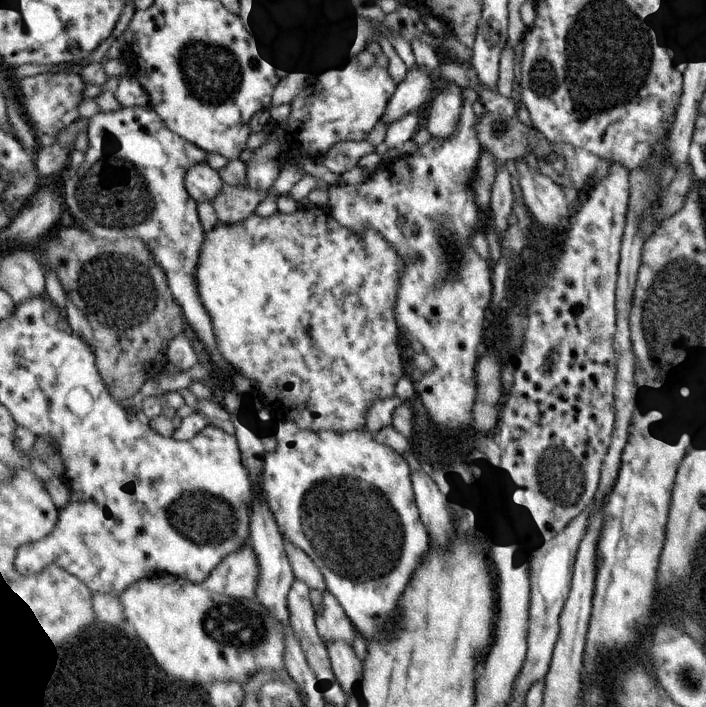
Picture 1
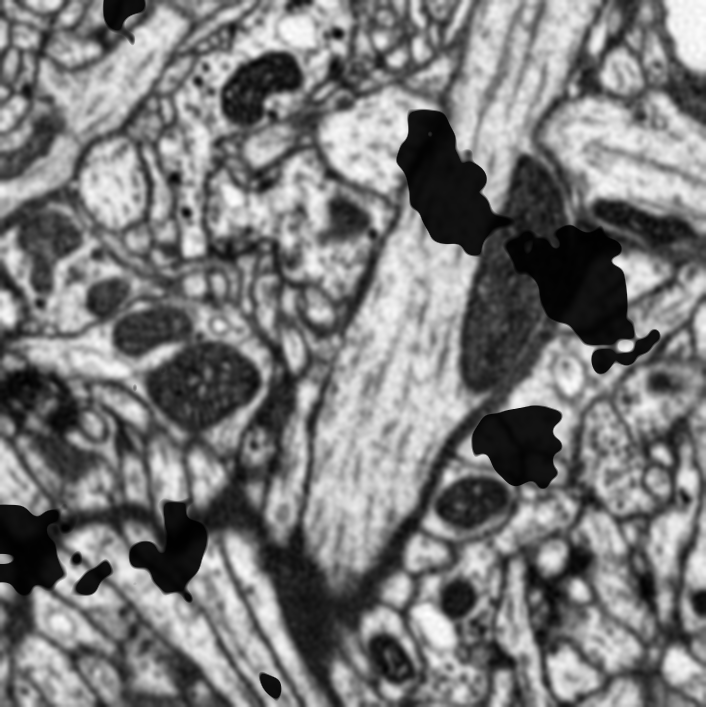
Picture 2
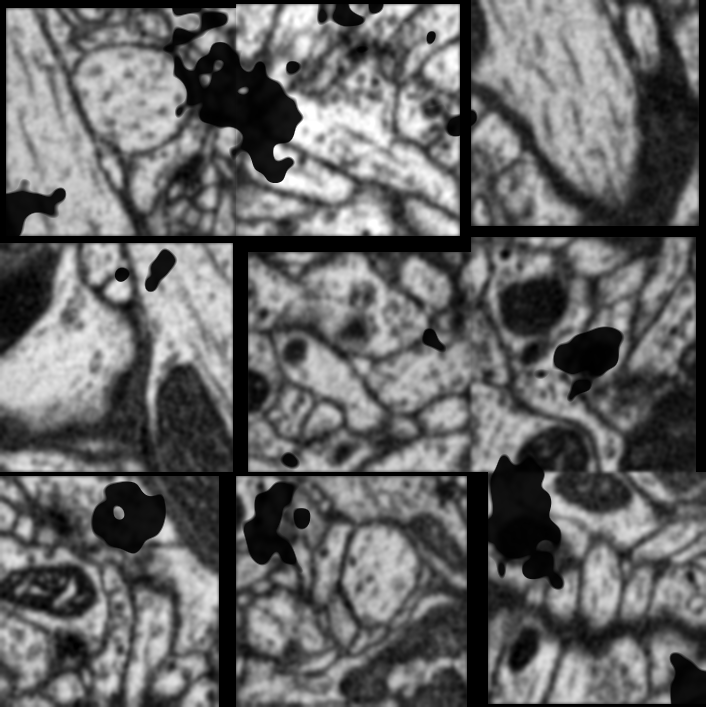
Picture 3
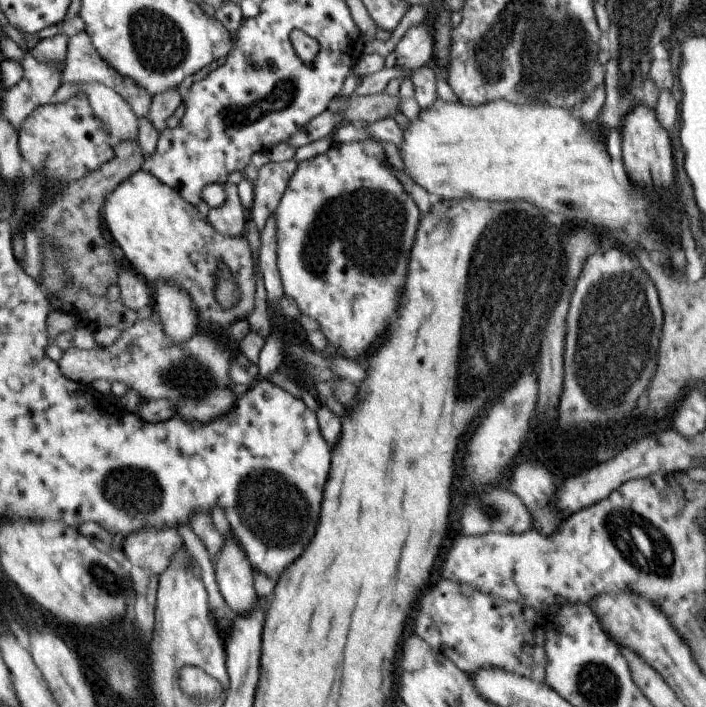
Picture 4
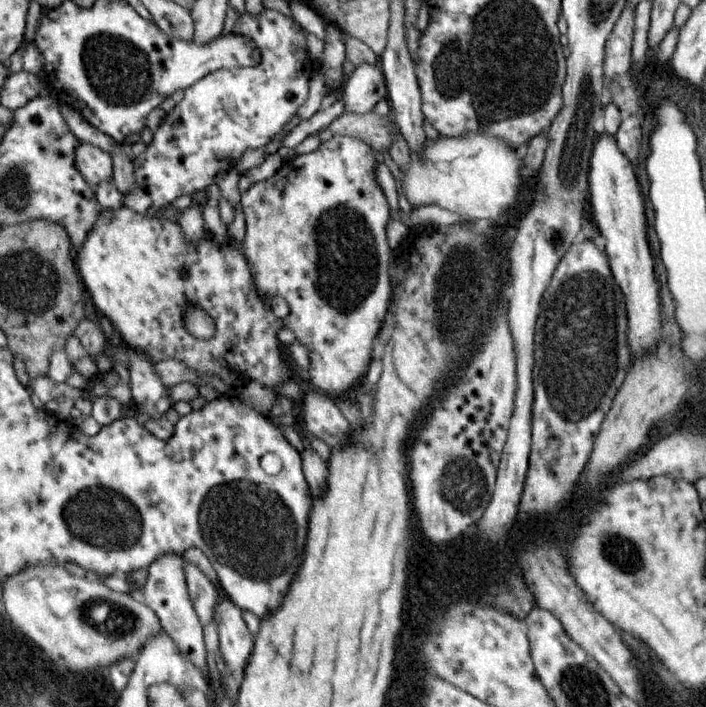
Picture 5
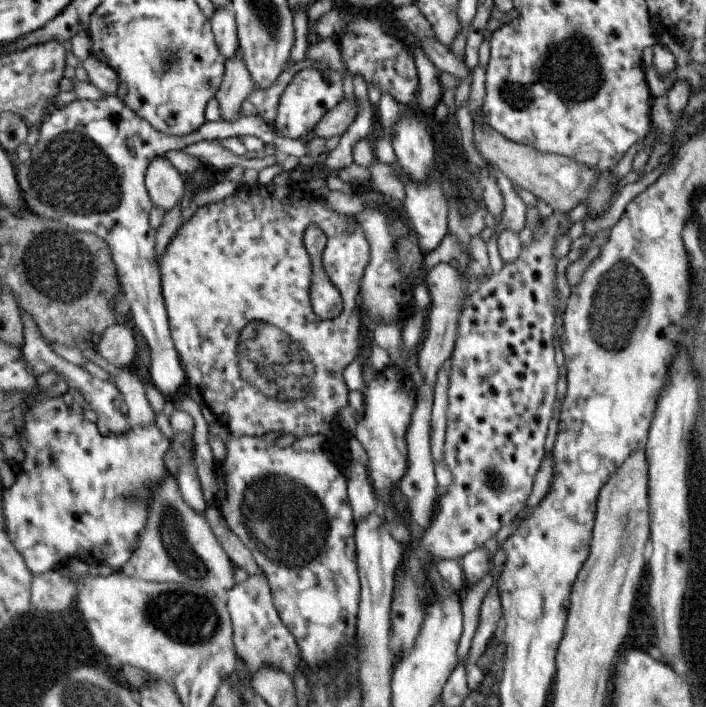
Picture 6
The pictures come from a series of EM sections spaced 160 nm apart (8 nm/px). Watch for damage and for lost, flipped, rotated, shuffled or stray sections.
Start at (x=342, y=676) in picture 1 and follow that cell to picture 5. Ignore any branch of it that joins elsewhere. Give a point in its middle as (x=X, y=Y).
(x=235, y=647)

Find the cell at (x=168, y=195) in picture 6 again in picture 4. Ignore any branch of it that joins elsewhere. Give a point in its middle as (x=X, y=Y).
(x=122, y=122)

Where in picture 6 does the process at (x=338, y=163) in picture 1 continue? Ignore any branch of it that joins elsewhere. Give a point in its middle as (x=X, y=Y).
(x=211, y=153)

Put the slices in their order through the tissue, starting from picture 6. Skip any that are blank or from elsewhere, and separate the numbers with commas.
6, 1, 5, 4, 2, 3

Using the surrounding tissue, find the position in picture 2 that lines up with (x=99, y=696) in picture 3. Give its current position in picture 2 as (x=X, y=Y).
(x=624, y=490)

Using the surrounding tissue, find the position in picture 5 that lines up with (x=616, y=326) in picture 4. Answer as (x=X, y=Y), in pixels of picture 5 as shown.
(x=580, y=330)

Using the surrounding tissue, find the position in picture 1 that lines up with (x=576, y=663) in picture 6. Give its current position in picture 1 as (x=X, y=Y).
(x=654, y=657)

